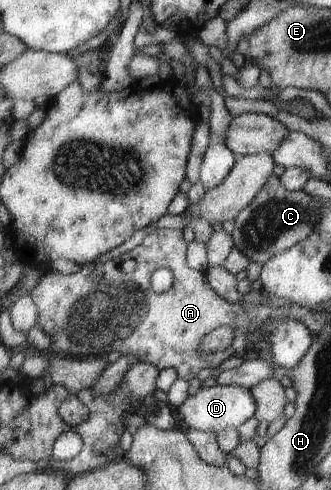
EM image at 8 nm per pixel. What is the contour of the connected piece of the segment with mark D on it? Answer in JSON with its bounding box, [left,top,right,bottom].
[178,385,256,432]

